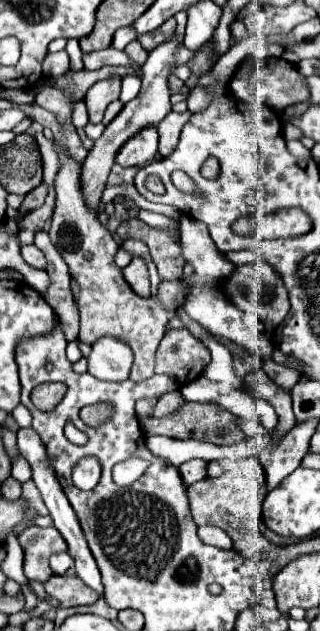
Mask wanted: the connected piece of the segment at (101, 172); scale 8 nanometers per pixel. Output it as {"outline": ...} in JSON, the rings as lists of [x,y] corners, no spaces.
{"outline":[[[173,36],[171,42],[161,44],[153,52],[149,52],[147,62],[141,66],[143,86],[141,86],[139,96],[125,104],[125,108],[119,112],[119,116],[105,128],[105,132],[101,134],[101,138],[95,140],[95,146],[89,150],[89,156],[81,164],[81,186],[83,186],[85,202],[95,212],[99,212],[99,208],[101,208],[99,206],[101,204],[101,194],[105,190],[107,176],[111,172],[111,166],[115,162],[115,154],[119,152],[119,148],[129,140],[129,136],[135,136],[135,132],[139,132],[145,126],[157,126],[171,112],[171,102],[169,102],[171,92],[169,92],[167,76],[169,76],[169,72],[173,68],[173,56],[175,56],[175,36]]]}

